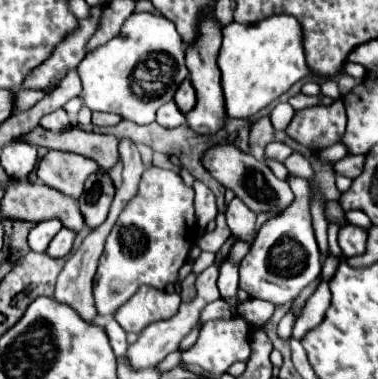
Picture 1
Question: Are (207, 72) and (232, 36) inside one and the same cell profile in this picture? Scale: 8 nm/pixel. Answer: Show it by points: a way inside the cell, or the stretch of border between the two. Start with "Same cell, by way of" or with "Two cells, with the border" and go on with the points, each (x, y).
Two cells, with the border (222, 28), (222, 46), (218, 55), (218, 67), (220, 68), (221, 84), (224, 92), (226, 113), (228, 117)

